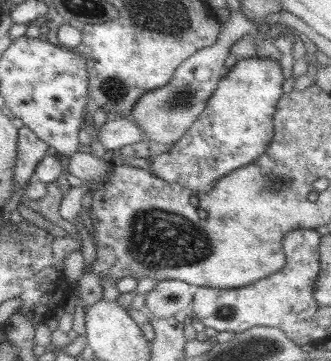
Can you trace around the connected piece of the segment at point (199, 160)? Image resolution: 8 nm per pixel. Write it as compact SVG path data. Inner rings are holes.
M246 58L234 60L231 63L228 73L223 74L218 80L216 89L208 98L202 113L200 113L192 125L174 144L162 154L157 154L148 158L151 162L151 173L164 182L179 184L187 188L191 194L200 196L206 194L211 189L214 181L218 178L239 169L241 166L250 164L256 156L260 156L266 146L270 144L273 136L272 117L278 103L278 99L283 94L283 76L278 61L260 60Z

